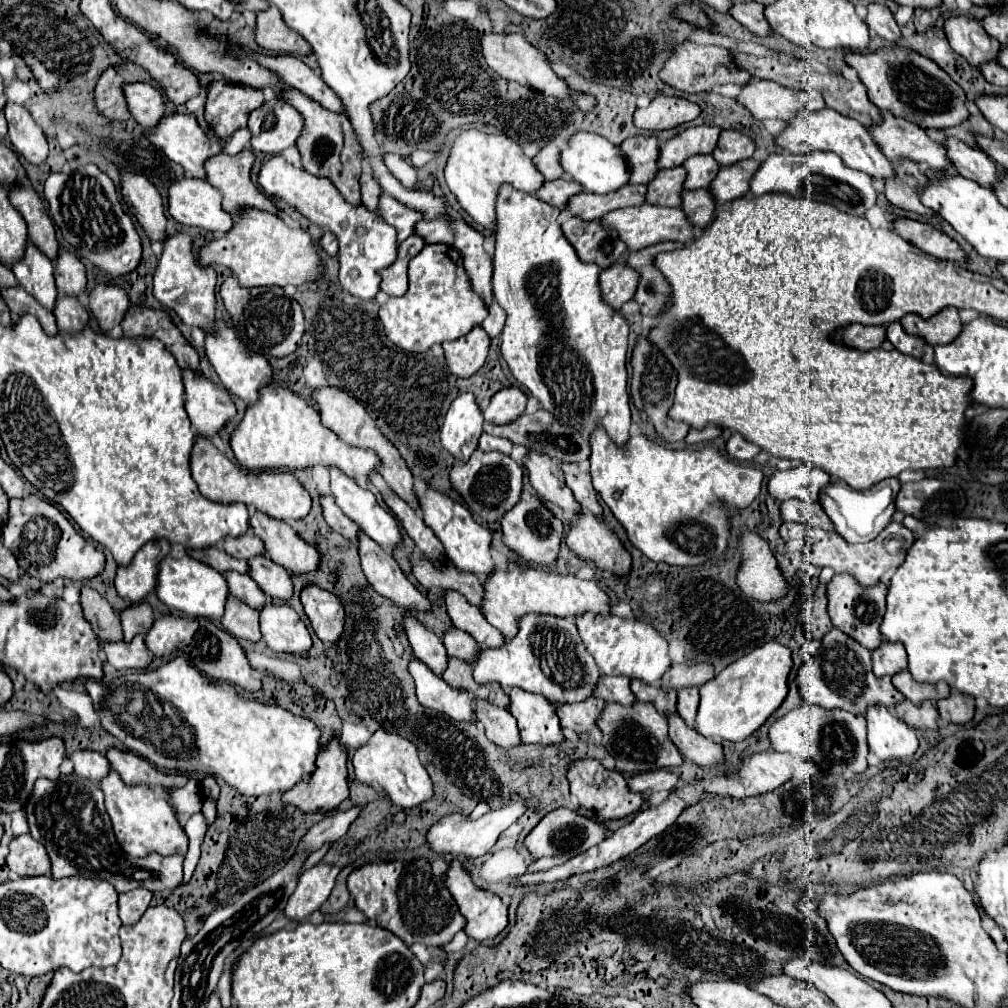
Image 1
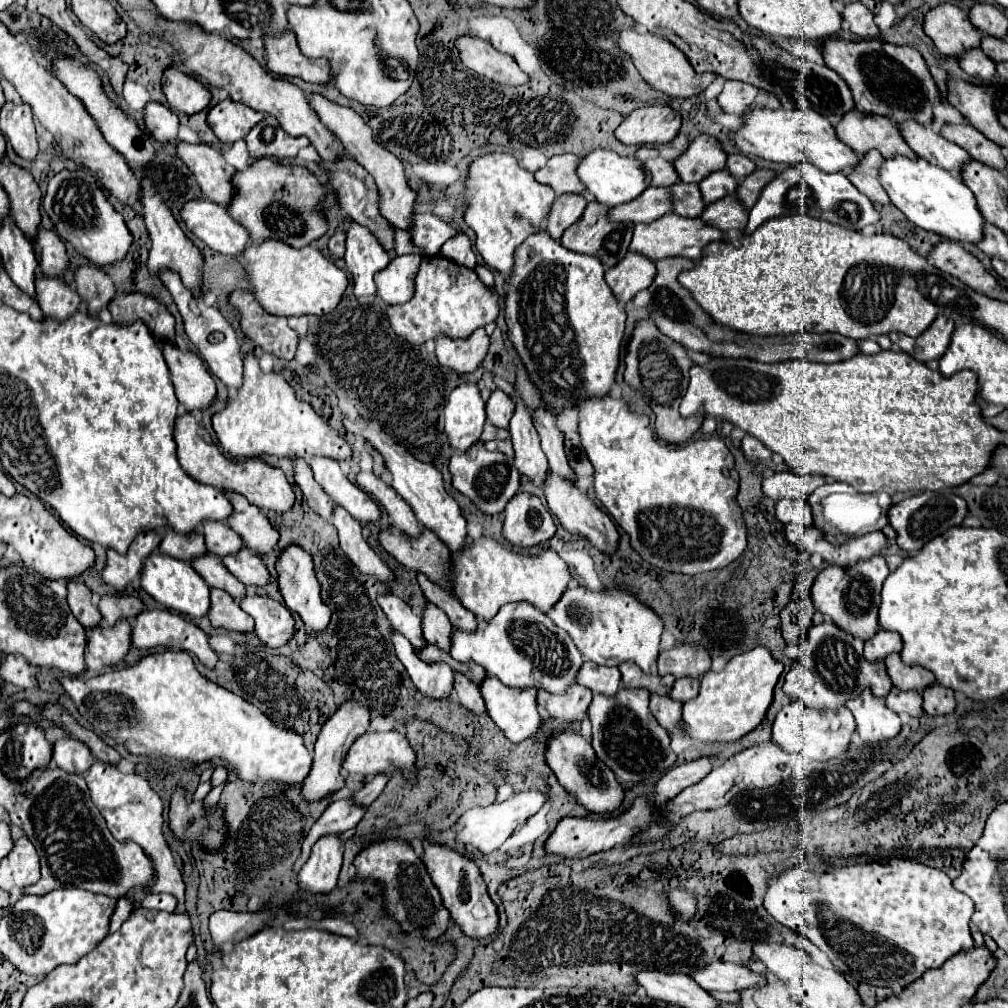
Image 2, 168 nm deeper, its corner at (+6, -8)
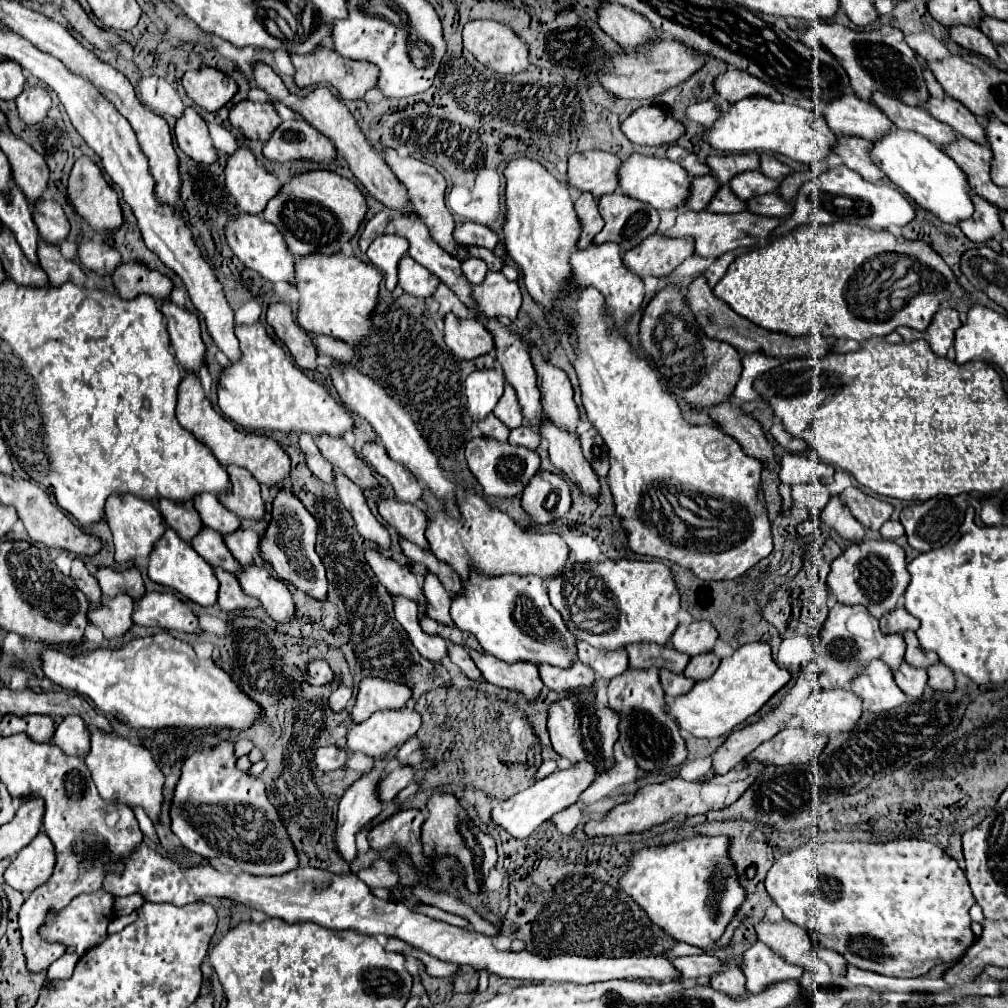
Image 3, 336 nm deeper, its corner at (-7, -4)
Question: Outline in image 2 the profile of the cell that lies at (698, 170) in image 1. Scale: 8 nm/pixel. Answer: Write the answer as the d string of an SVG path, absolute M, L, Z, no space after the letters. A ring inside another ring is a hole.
M727 170L709 174L703 182L699 182L699 188L703 190L703 200L705 202L717 202L729 194L735 194L739 186L739 180L735 176L731 176Z

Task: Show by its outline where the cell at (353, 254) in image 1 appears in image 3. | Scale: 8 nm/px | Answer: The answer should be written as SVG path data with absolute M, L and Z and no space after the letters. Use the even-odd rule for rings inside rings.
M382 234L372 240L372 244L366 252L368 260L384 272L384 282L386 282L388 290L394 290L398 284L396 266L400 262L400 258L406 254L406 250L408 250L408 242L402 236Z

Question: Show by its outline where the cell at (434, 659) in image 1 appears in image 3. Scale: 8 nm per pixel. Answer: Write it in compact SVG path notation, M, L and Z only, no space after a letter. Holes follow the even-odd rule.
M368 550L366 560L368 560L370 568L374 570L374 574L380 578L380 582L384 584L384 588L392 596L404 596L404 598L416 602L418 616L426 616L426 598L422 594L422 588L418 586L416 576L406 566L400 566L398 562L382 556L376 550Z

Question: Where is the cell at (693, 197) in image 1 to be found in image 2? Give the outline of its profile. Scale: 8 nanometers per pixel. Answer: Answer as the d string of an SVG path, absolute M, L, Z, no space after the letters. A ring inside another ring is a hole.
M737 196L721 198L719 202L709 204L701 216L703 222L717 226L725 232L727 230L743 230L747 226L747 218L749 218L749 212L745 210L745 206L741 204L741 200Z

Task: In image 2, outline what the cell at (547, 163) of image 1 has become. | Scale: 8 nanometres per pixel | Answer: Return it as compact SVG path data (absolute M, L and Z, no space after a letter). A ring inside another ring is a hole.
M575 154L553 156L553 158L549 158L545 168L535 172L535 178L537 178L537 182L551 186L557 196L563 196L569 192L581 194L585 190L585 184L577 176L579 162L581 162L581 158Z

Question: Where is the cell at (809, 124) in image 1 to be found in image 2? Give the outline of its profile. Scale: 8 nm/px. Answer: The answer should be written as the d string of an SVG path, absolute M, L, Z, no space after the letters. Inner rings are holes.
M755 108L743 116L743 126L733 132L731 136L735 148L747 156L761 156L771 162L783 162L795 166L803 160L817 166L823 172L847 172L859 160L849 146L839 142L833 124L815 114L815 110L769 110L769 108Z

